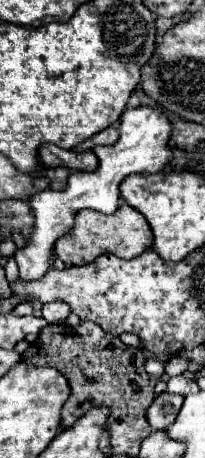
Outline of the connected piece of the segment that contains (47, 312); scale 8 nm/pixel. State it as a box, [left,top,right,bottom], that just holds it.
[42,302,72,324]

